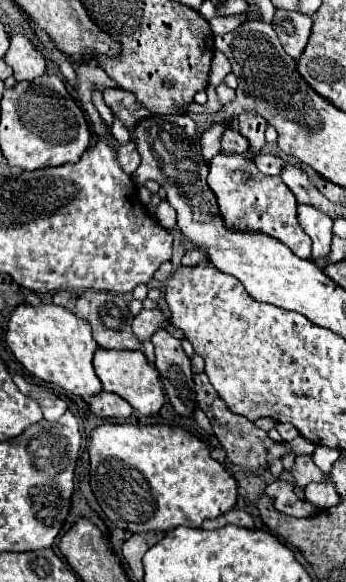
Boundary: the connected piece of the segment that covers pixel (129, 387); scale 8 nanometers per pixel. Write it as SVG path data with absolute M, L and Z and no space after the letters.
M96 349L94 353L94 369L104 389L126 399L136 411L142 415L158 413L164 405L164 389L158 377L158 371L148 365L148 359L142 351L112 351L112 349Z

